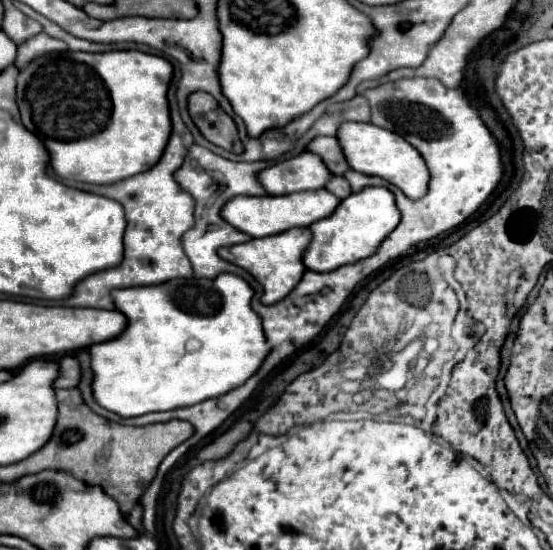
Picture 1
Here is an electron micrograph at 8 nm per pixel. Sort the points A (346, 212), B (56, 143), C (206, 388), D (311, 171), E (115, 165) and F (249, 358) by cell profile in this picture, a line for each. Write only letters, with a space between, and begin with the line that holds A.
A
B E
C F
D

